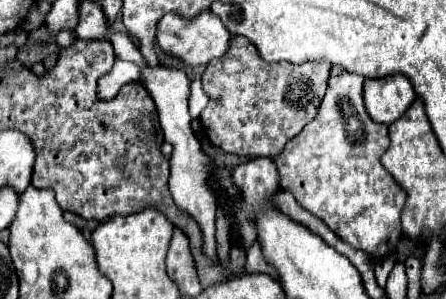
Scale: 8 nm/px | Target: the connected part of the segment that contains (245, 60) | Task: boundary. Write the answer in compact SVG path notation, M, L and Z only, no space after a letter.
M234 37L230 43L230 51L224 57L210 61L208 69L202 75L202 83L206 93L210 95L210 103L202 111L200 121L202 121L202 127L206 129L208 139L212 141L212 145L220 147L226 153L274 159L284 149L284 145L292 137L296 137L306 123L310 123L316 117L318 107L326 93L330 67L332 65L328 65L326 61L324 63L306 61L298 65L288 61L266 63L246 37Z

